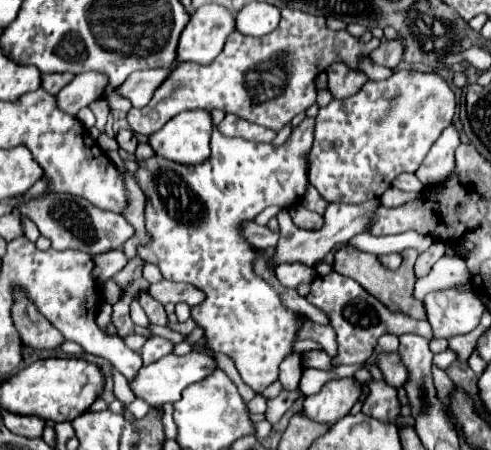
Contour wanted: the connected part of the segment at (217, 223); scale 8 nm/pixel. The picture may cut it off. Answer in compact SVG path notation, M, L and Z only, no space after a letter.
M305 118L305 120L293 130L293 134L289 136L289 140L287 140L285 144L281 144L281 146L261 144L261 142L249 142L249 140L243 140L243 138L227 138L225 134L221 134L221 132L217 132L217 130L219 130L219 128L215 126L215 128L213 128L213 138L211 138L211 156L209 156L203 164L197 164L197 166L183 166L183 164L167 162L165 158L157 158L157 156L149 158L147 162L139 162L139 172L137 172L135 180L139 182L143 194L147 196L147 202L145 202L145 224L147 224L147 230L151 232L151 236L153 236L153 242L151 242L151 244L147 244L145 248L139 248L139 256L141 256L143 260L147 260L147 262L157 264L165 280L171 280L171 282L187 282L187 284L193 284L193 286L197 286L199 290L205 292L205 296L207 296L205 302L199 304L199 306L195 306L195 308L191 308L191 316L195 318L195 322L197 322L199 326L205 328L207 346L213 348L215 352L225 352L225 354L229 354L229 356L233 358L233 362L235 362L235 366L237 366L237 370L239 370L239 374L241 374L241 378L243 378L243 382L245 382L247 386L251 386L251 388L259 394L265 386L269 386L273 380L277 380L277 374L279 374L277 368L279 368L279 364L281 364L281 360L291 352L291 346L293 346L293 340L295 340L295 332L297 332L297 328L299 328L297 312L287 310L287 308L281 304L277 292L275 292L265 280L261 280L261 278L253 272L253 268L251 268L251 262L253 262L253 260L221 260L221 252L223 252L223 246L225 246L225 252L229 252L229 248L231 248L231 252L233 252L233 242L239 242L239 240L241 240L241 238L239 238L239 224L241 224L243 220L253 220L253 218L255 218L259 212L263 212L267 206L291 208L291 206L295 206L297 202L303 200L303 196L305 196L305 192L307 192L307 156L309 156L309 150L311 150L311 146L313 146L315 118Z

